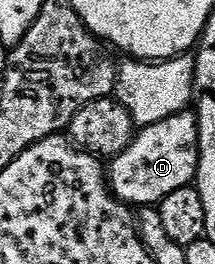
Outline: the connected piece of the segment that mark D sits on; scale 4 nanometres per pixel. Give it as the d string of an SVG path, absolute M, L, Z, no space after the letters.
M184 110L177 116L170 116L161 122L142 125L136 131L131 144L121 155L109 164L109 187L118 200L128 206L157 206L173 190L190 188L195 183L199 169L199 118L194 111Z

